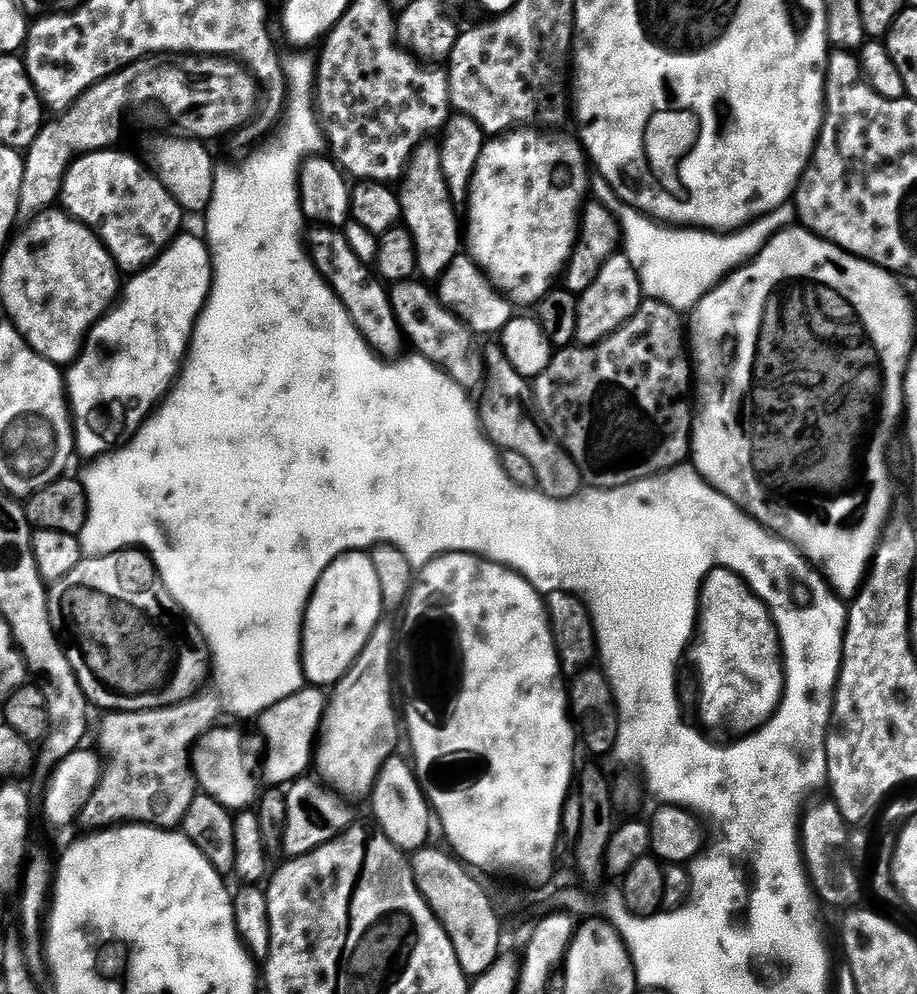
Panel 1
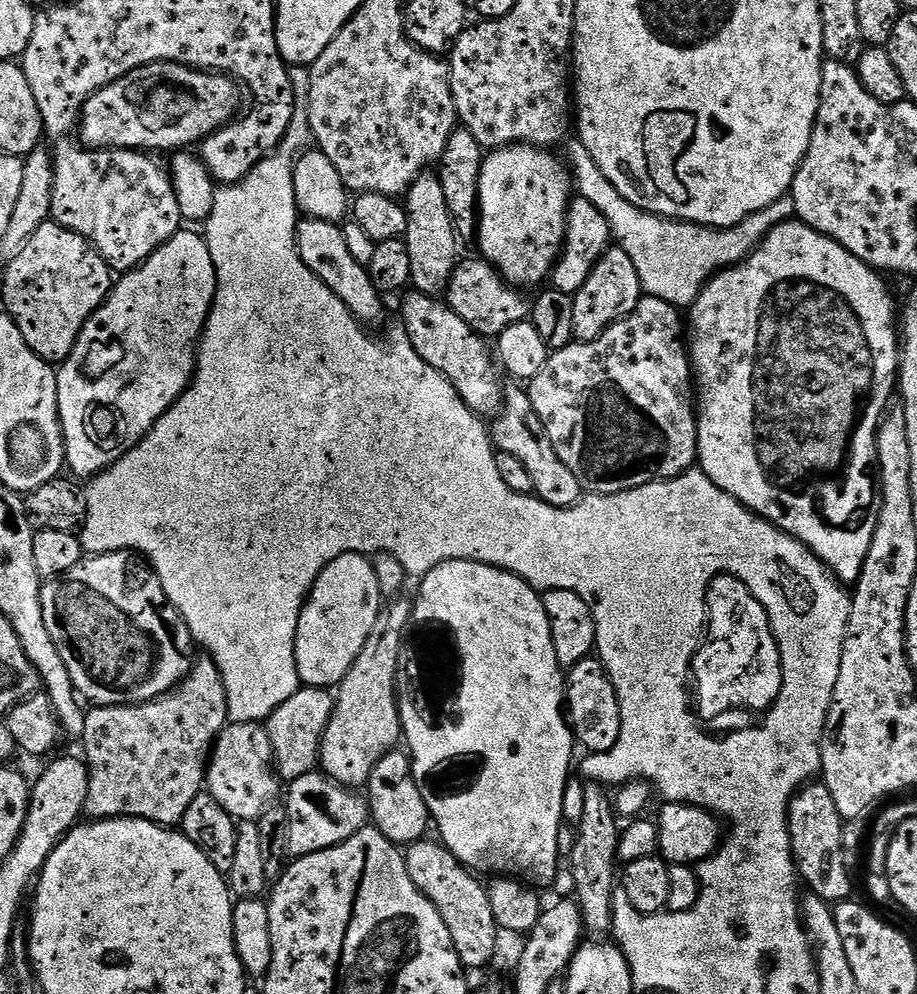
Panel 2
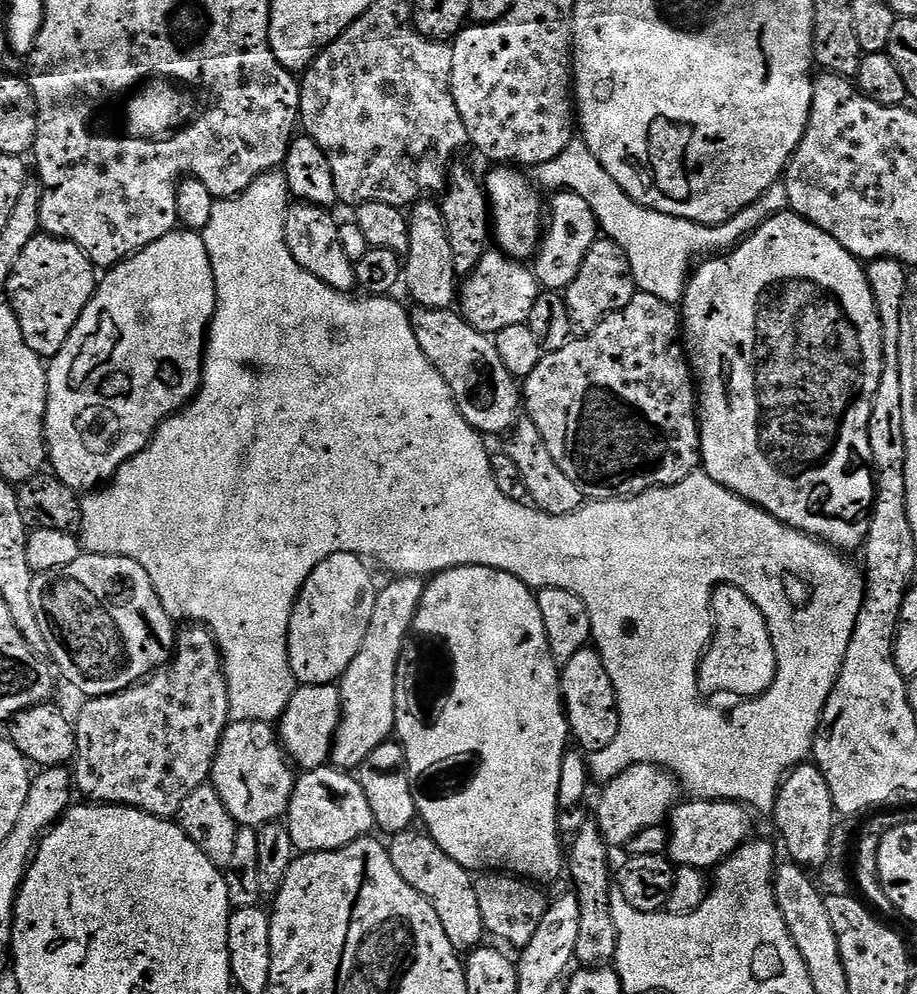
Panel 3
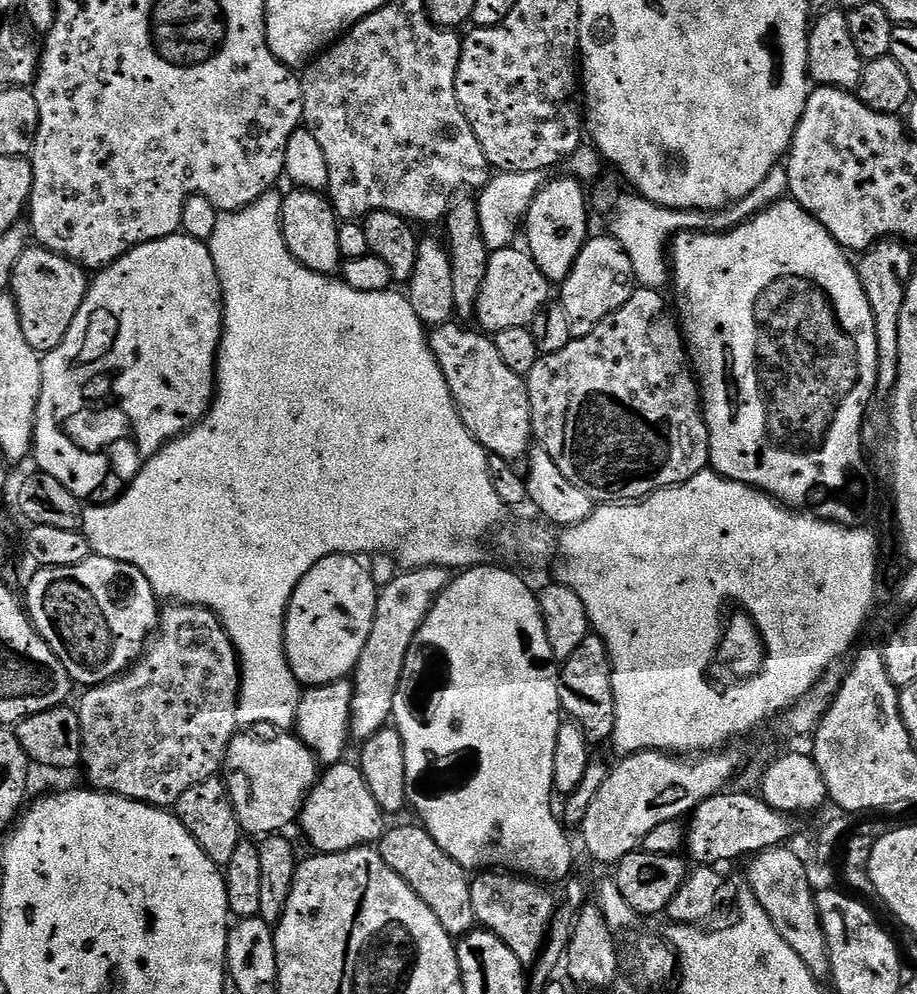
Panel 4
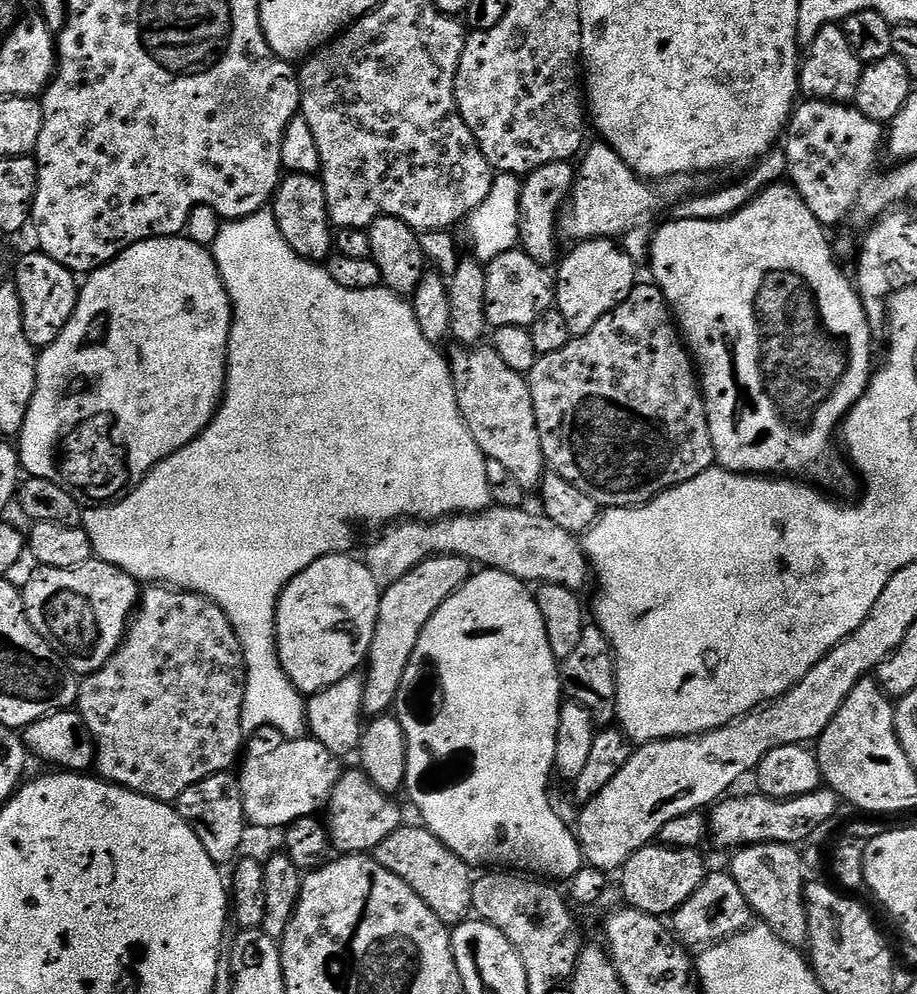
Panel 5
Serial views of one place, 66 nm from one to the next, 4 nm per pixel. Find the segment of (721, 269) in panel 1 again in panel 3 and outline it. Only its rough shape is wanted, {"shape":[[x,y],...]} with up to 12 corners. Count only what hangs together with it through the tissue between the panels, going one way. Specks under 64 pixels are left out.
{"shape":[[582,138],[535,165],[586,198],[637,289],[684,299],[695,256],[724,254],[780,212],[783,182],[721,224],[634,202]]}

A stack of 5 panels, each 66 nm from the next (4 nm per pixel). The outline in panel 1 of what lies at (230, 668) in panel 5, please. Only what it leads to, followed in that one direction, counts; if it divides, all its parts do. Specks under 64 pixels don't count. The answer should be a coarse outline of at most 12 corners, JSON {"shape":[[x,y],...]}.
{"shape":[[220,697],[108,712],[84,830],[175,829]]}

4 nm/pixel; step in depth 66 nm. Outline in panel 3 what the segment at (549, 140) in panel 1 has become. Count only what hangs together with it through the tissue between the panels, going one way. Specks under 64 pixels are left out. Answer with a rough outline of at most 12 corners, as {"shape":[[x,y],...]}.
{"shape":[[516,166],[486,180],[494,244],[528,262],[546,204]]}

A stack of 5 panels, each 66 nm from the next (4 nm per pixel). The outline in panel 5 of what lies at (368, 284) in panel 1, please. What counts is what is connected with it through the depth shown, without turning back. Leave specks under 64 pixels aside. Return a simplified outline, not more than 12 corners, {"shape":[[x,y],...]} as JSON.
{"shape":[[288,172],[270,211],[311,264],[334,252],[319,175]]}

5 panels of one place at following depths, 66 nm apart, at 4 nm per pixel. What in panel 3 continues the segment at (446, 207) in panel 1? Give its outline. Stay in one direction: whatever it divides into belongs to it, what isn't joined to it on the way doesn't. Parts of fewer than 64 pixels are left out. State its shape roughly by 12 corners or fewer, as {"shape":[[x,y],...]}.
{"shape":[[439,203],[411,205],[402,280],[430,310],[458,300]]}

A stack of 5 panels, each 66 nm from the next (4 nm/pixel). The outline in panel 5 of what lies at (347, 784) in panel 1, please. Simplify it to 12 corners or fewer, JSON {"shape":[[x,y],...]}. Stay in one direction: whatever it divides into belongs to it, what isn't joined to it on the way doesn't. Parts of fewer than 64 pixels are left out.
{"shape":[[432,556],[381,591],[363,673],[369,717],[395,705],[426,622],[473,572]]}

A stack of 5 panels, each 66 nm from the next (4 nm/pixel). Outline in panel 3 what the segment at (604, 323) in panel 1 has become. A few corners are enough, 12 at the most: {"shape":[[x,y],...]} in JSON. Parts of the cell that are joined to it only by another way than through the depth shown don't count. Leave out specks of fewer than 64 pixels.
{"shape":[[596,240],[562,293],[573,333],[593,332],[636,291],[622,246]]}

